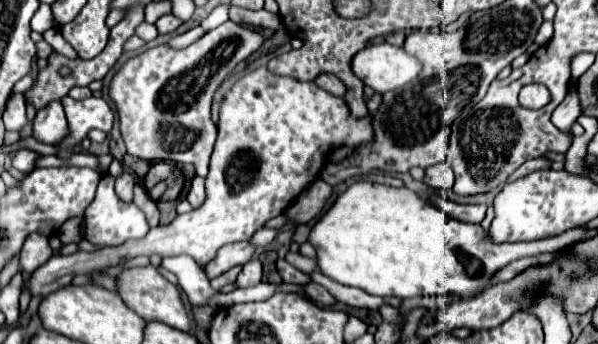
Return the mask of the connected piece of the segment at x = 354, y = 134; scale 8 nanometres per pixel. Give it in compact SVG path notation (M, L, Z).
M258 68L234 86L220 106L218 140L206 176L206 202L198 210L180 214L166 226L150 228L144 238L128 240L114 248L74 252L70 256L54 254L32 272L22 290L28 290L30 296L46 296L70 284L78 274L106 270L142 254L160 254L162 258L186 254L204 266L220 246L250 240L264 222L280 216L296 194L318 178L332 148L342 144L354 148L370 140L370 116L354 118L342 98L318 90L314 82L296 82L270 74L268 68Z

